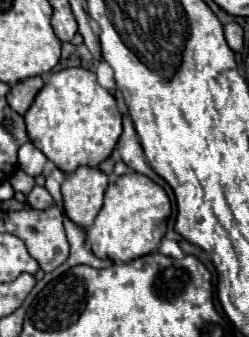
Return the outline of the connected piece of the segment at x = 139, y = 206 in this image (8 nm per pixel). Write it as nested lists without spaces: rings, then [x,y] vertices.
[[[127,173],[113,181],[105,193],[105,203],[95,217],[95,223],[87,229],[87,243],[91,251],[101,259],[115,263],[133,261],[137,257],[155,253],[167,231],[167,219],[171,215],[171,201],[163,187],[141,173]]]

